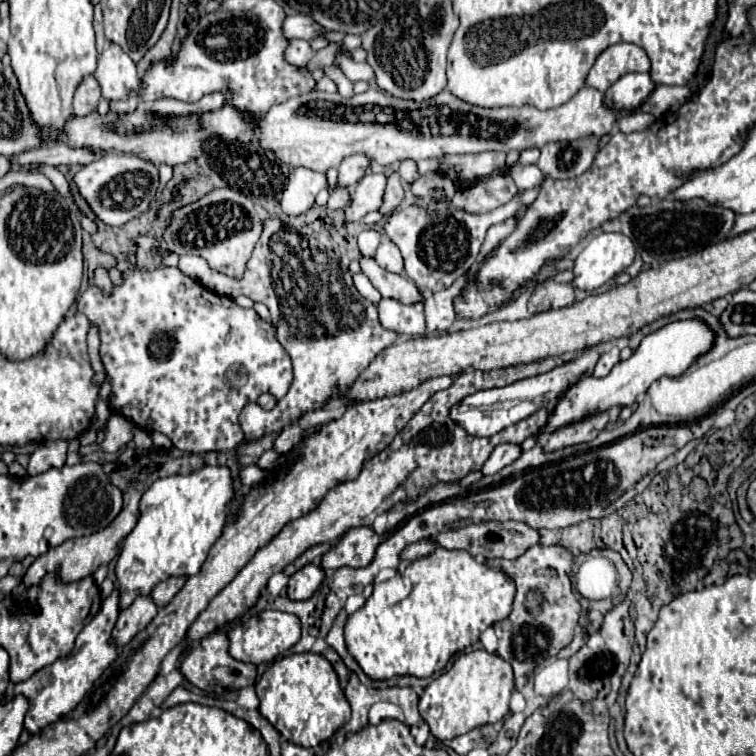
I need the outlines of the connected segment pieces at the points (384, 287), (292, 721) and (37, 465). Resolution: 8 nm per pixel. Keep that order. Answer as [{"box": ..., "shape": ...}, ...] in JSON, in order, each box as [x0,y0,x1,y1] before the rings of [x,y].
[{"box":[359,255,421,303],"shape":[[[361,255],[359,263],[361,263],[361,271],[369,277],[373,287],[379,289],[379,293],[383,297],[395,297],[403,303],[415,303],[421,299],[413,281],[403,279],[401,275],[395,275],[395,273],[387,273],[385,269],[381,269],[377,265],[377,261],[373,257]]]},{"box":[255,653,351,747],"shape":[[[293,653],[293,655],[285,655],[281,659],[277,659],[257,681],[255,685],[257,689],[257,697],[259,697],[259,711],[265,719],[269,719],[269,723],[273,727],[277,727],[277,731],[291,739],[293,743],[301,745],[301,747],[317,747],[321,741],[329,739],[341,725],[345,725],[349,721],[351,715],[351,707],[349,701],[343,695],[343,689],[339,687],[339,679],[337,673],[333,671],[333,665],[319,653]]]},{"box":[27,439,67,475],"shape":[[[57,439],[57,441],[41,443],[29,459],[27,473],[39,475],[51,467],[61,467],[65,463],[65,457],[67,457],[67,441]]]}]

